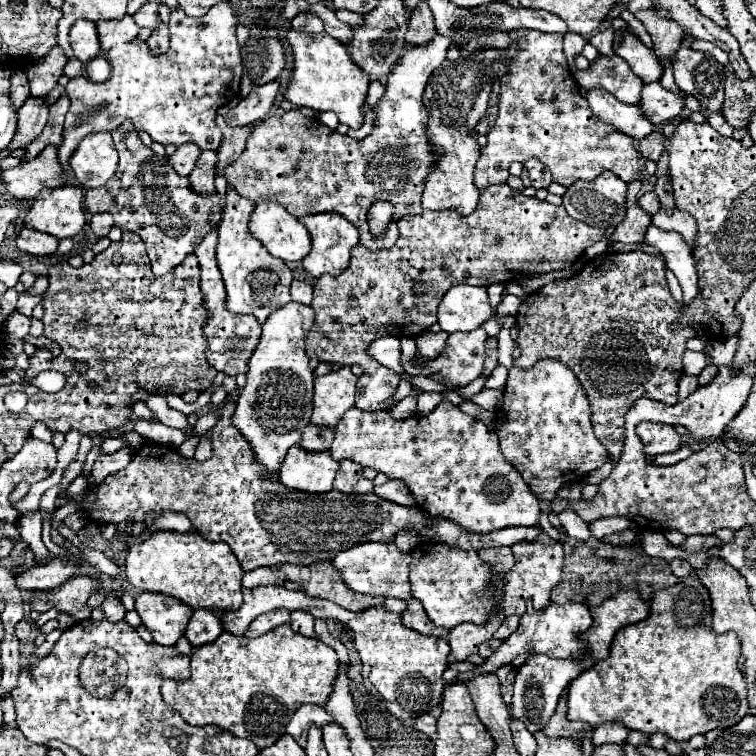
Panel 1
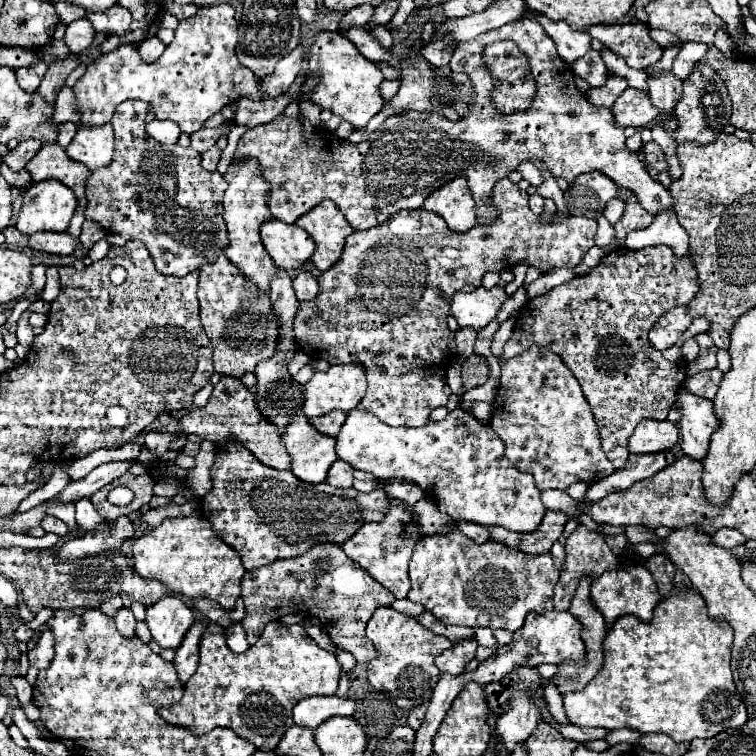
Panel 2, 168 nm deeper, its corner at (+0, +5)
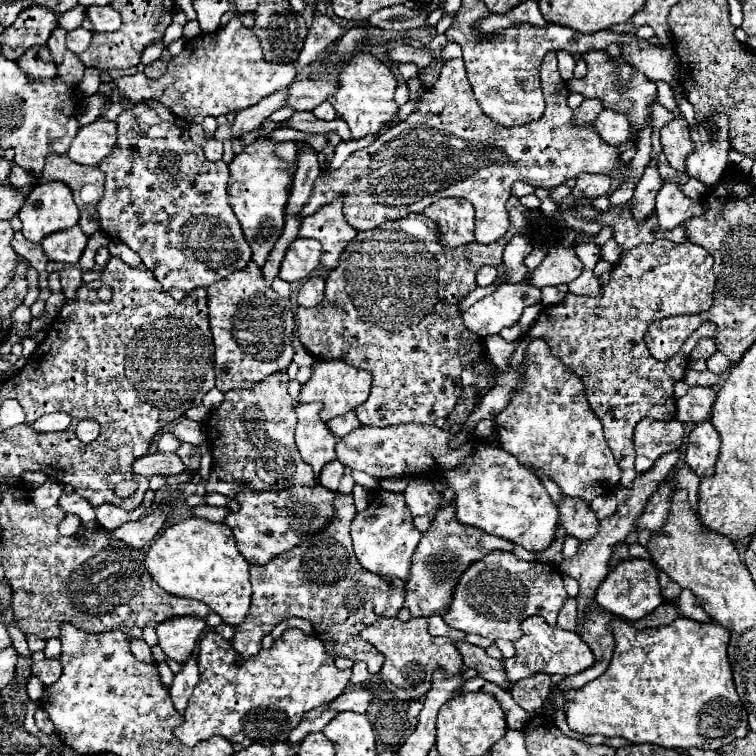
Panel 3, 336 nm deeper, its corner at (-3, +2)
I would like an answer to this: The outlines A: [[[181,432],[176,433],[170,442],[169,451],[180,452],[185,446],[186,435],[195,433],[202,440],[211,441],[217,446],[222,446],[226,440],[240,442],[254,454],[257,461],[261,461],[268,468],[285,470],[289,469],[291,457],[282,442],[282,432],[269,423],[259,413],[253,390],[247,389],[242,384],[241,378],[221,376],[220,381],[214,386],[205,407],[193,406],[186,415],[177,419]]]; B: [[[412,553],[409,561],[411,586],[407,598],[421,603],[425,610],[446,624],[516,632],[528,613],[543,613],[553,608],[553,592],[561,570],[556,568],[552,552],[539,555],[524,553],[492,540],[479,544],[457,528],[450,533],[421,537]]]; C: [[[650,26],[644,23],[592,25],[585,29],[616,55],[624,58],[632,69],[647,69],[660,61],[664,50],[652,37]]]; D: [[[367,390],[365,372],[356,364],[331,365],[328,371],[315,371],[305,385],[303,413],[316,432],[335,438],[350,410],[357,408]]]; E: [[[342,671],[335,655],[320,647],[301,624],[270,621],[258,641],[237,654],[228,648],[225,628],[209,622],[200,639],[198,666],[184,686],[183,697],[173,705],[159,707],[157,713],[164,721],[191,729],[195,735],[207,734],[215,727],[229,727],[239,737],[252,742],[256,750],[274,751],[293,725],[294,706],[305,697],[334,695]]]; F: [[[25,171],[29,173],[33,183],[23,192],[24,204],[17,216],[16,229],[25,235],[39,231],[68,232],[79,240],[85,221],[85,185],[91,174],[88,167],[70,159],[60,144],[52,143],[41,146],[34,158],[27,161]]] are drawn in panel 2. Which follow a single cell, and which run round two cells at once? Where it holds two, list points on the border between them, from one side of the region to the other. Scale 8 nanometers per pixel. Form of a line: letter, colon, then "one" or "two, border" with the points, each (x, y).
A: one
B: one
C: one
D: two, border (347, 413), (337, 409), (309, 418)
E: one
F: two, border (33, 182), (50, 178), (57, 179), (74, 193), (78, 205), (69, 220), (67, 231)

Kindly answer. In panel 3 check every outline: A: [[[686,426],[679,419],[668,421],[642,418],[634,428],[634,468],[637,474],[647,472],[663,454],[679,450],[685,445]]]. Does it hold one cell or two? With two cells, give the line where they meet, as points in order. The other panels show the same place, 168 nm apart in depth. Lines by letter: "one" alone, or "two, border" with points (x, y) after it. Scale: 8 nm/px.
A: one

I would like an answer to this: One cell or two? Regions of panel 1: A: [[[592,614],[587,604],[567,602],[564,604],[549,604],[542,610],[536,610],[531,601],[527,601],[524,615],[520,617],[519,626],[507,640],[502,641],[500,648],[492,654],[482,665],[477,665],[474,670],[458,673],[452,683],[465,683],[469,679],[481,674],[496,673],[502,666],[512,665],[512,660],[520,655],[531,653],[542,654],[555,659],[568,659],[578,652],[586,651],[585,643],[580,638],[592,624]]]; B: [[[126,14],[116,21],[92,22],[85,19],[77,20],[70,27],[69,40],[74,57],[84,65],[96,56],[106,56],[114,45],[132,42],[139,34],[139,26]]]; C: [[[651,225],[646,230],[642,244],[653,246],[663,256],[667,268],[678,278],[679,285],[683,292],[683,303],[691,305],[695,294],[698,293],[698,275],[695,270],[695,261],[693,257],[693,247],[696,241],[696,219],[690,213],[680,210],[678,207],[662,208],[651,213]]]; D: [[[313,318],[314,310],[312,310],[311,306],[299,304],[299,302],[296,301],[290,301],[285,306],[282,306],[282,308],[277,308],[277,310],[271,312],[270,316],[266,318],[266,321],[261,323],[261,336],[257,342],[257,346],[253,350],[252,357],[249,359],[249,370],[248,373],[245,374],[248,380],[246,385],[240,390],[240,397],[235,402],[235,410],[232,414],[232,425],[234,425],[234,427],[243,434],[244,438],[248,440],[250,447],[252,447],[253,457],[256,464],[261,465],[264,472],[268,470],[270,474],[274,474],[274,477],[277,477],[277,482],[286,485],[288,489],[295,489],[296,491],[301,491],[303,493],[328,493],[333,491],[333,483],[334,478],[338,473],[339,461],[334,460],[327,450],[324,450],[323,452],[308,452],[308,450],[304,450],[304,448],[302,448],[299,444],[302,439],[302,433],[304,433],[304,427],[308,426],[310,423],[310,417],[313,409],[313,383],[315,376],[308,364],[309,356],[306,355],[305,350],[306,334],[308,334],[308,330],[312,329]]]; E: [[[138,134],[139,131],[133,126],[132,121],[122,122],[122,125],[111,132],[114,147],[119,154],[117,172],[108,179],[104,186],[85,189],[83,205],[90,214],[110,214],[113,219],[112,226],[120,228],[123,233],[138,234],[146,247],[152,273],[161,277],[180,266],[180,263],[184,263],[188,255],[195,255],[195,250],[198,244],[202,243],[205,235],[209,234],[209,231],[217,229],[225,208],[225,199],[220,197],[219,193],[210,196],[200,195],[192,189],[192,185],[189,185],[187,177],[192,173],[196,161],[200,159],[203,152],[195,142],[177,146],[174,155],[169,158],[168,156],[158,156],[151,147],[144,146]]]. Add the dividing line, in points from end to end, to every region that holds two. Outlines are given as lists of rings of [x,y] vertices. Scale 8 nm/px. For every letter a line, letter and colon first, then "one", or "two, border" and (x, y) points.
A: one
B: two, border (95, 23), (95, 31), (102, 54)
C: two, border (651, 225), (677, 232), (692, 247)
D: two, border (298, 444), (292, 445), (286, 451), (277, 476)
E: two, border (169, 158), (168, 161), (171, 167), (181, 176), (186, 177)

